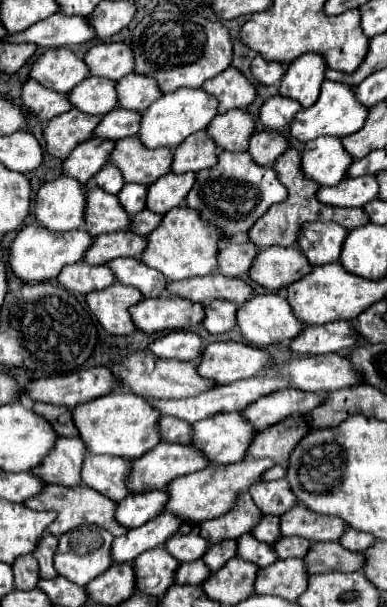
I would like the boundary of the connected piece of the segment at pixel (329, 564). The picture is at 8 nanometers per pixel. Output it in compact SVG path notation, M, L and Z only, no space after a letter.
M313 543L305 557L309 575L329 573L329 571L361 571L365 565L363 553L349 551L339 543Z

